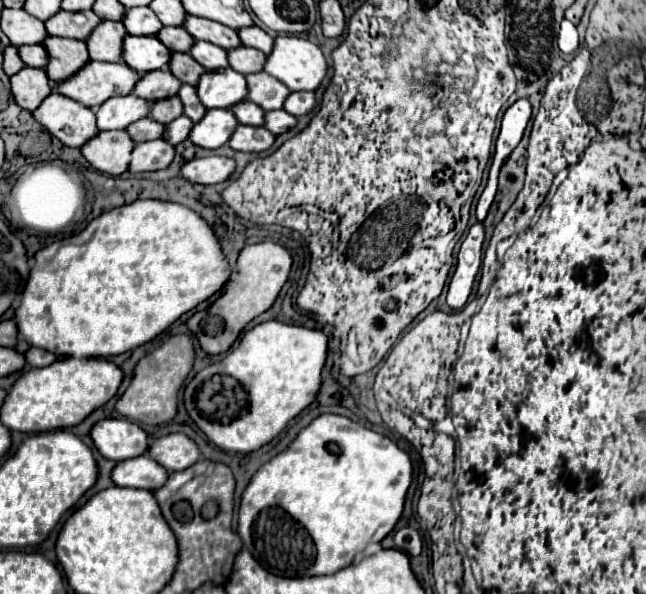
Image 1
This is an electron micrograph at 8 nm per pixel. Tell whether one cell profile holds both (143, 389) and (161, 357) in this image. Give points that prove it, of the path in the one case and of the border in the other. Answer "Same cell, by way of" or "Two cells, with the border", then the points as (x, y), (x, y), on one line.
Same cell, by way of (151, 373)

